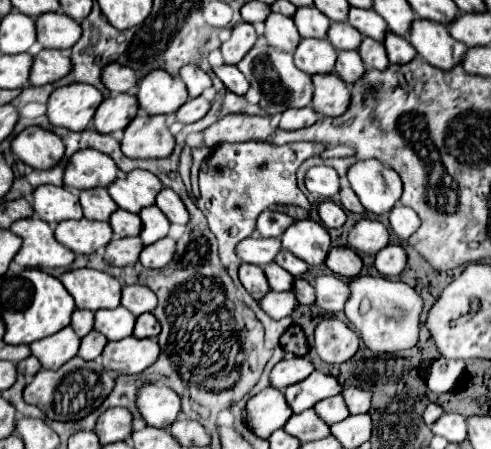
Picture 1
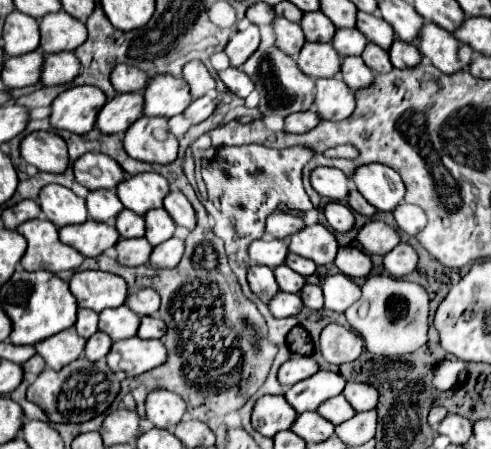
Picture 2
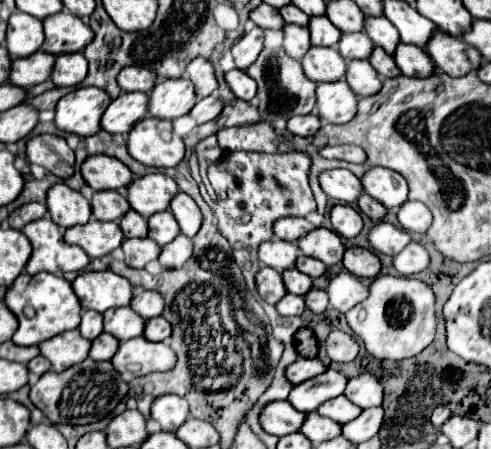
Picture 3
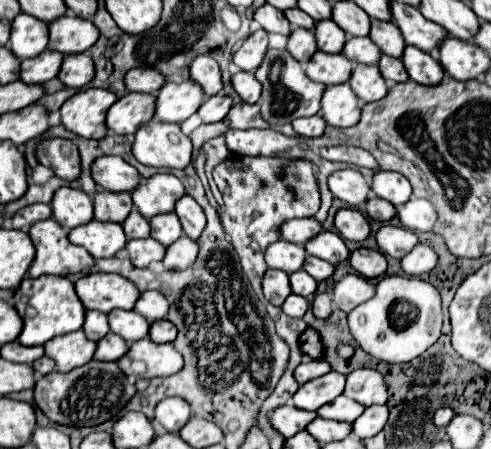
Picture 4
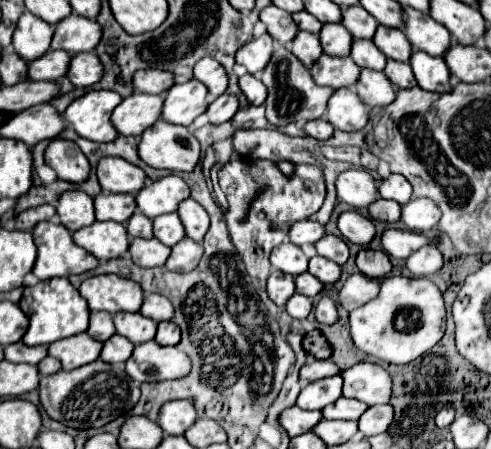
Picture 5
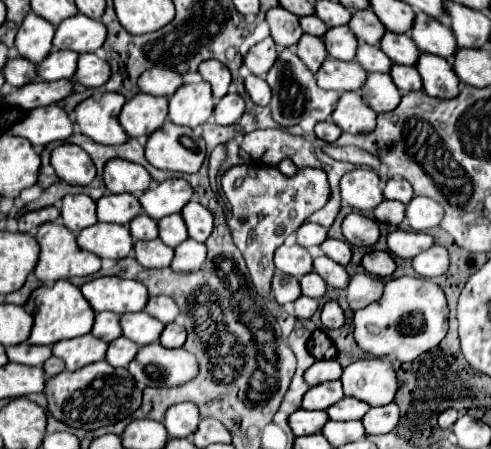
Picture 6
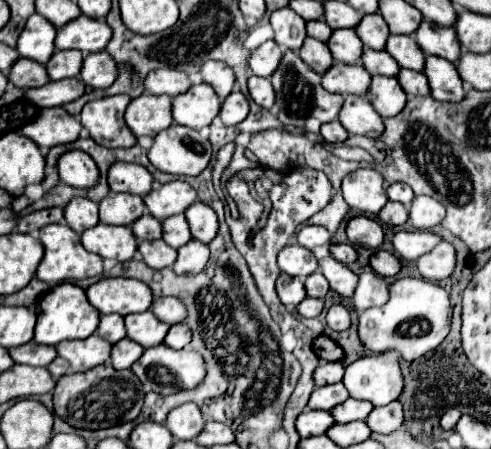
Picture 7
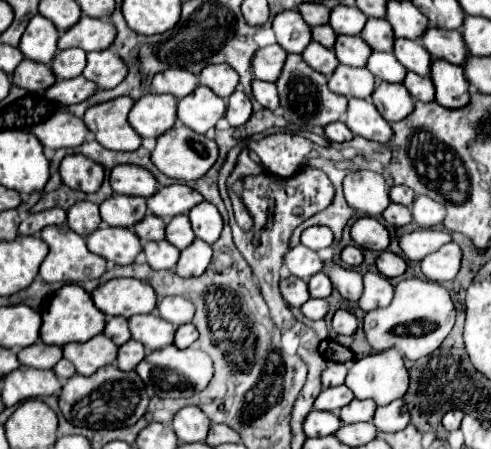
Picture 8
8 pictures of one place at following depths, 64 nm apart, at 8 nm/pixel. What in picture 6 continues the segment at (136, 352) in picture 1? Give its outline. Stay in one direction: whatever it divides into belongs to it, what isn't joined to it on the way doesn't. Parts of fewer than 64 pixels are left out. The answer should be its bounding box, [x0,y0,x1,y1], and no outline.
[128,342,198,388]

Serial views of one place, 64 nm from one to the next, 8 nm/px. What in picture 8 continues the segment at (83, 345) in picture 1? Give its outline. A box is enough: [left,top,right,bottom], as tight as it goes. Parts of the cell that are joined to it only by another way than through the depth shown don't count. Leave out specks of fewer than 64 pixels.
[116,340,146,370]

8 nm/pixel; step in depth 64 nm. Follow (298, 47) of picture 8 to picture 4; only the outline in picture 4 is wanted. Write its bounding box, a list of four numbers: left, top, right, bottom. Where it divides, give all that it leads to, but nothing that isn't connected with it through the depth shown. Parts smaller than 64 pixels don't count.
[254,4,290,36]

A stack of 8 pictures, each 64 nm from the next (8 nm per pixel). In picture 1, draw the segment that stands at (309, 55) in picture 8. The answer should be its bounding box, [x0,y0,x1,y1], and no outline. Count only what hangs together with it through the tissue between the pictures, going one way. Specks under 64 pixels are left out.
[264,12,300,52]

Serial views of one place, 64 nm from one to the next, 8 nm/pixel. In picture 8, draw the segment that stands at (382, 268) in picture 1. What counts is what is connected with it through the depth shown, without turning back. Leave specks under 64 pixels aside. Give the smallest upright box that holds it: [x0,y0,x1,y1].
[420,242,462,282]

